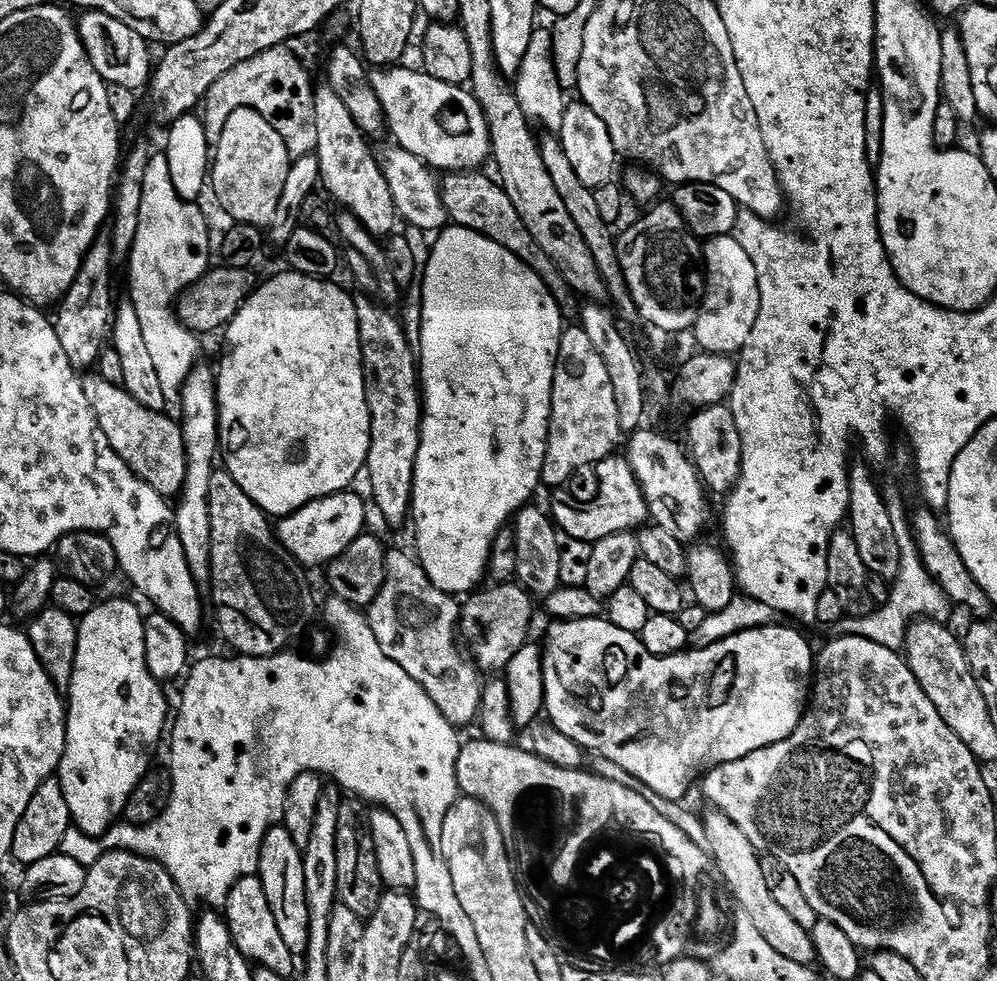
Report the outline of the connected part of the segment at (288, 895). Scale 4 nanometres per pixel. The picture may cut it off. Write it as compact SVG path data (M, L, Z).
M282 826L270 829L262 842L258 875L266 890L266 902L270 902L270 910L274 910L274 922L278 922L278 930L290 954L294 958L303 957L310 942L310 908L306 906L304 858L302 849Z

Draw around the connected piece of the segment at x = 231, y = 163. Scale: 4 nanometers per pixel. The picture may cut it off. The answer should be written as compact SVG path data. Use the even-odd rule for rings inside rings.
M249 108L234 110L226 118L220 136L214 142L214 155L210 160L210 192L229 212L237 224L267 226L278 210L282 186L293 157L288 155L286 142L278 130L270 126L262 114Z

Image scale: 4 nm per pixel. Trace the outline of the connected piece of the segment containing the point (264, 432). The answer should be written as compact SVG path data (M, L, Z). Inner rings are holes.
M284 270L281 276L268 280L257 287L248 301L226 329L228 344L232 349L220 360L216 372L216 406L220 426L219 455L224 456L223 467L242 486L242 490L264 511L269 518L283 518L302 510L310 502L333 496L336 492L347 492L353 487L356 475L365 471L370 454L370 406L366 402L366 382L362 346L358 334L358 314L353 293L343 292L336 284L324 278L304 276L301 272Z

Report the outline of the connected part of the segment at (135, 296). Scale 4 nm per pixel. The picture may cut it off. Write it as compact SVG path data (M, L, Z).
M153 151L144 185L140 187L138 238L134 238L126 268L129 270L128 280L132 283L130 299L138 322L142 324L142 339L150 349L167 403L172 406L179 405L179 391L201 359L201 337L181 322L174 307L180 293L202 278L210 267L208 220L200 213L200 206L191 200L183 200L178 190L174 190L167 155L163 151Z

